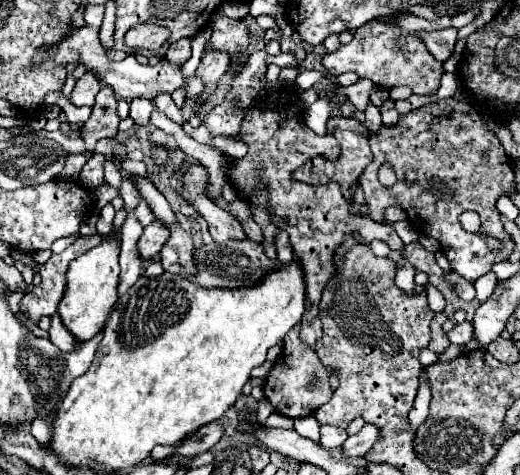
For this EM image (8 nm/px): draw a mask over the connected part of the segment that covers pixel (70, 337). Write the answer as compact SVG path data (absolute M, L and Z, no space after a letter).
M58 314L52 316L52 326L50 326L48 332L50 332L52 344L58 346L64 354L66 354L66 352L72 352L72 350L76 350L76 348L82 346L82 342L76 340L76 336L64 326L64 322L62 322L62 318L60 318Z

